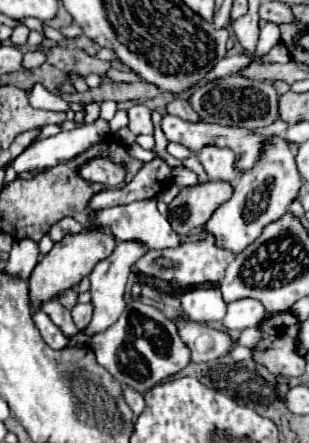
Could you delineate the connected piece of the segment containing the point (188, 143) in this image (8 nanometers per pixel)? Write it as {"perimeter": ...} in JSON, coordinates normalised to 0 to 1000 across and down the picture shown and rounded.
{"perimeter":[[[531,260],[524,264],[524,296],[531,296],[544,318],[583,323],[602,336],[615,336],[621,345],[641,345],[667,327],[744,332],[770,354],[770,377],[783,377],[783,381],[809,381],[809,377],[822,377],[822,368],[835,368],[835,350],[848,350],[848,332],[861,327],[861,314],[874,314],[867,305],[841,305],[841,300],[822,300],[822,296],[790,291],[790,287],[718,287],[718,282],[667,278],[667,273],[602,278],[595,269],[576,269],[563,260]]]}

